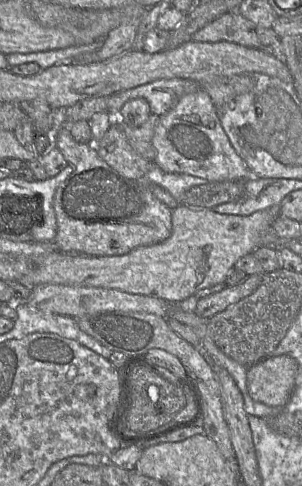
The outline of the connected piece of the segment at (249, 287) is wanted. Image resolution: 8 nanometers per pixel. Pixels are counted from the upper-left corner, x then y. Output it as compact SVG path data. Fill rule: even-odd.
M263 274L248 276L243 282L198 300L195 313L202 318L211 318L229 305L252 294L261 284Z

